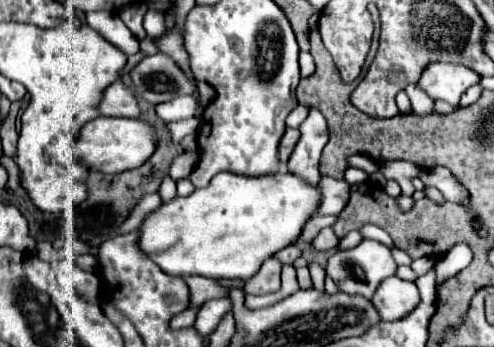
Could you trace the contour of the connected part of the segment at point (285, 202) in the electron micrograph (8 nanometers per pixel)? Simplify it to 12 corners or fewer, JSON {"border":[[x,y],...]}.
{"border":[[220,172],[146,214],[170,276],[248,280],[320,194],[290,172]]}

